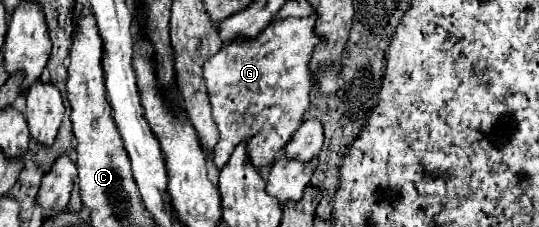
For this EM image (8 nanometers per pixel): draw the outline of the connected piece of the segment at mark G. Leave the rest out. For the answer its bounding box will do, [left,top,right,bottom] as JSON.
[202,16,322,170]

